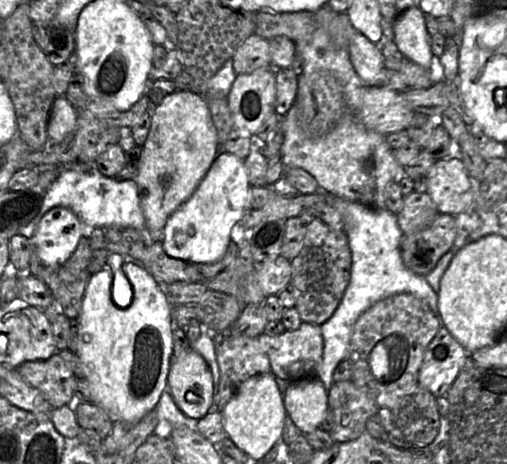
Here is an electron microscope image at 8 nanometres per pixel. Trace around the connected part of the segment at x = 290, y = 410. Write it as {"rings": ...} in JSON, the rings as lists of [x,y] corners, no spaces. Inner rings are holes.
{"rings":[[[316,376],[290,381],[283,402],[287,415],[302,434],[321,427],[328,410],[328,392]]]}

